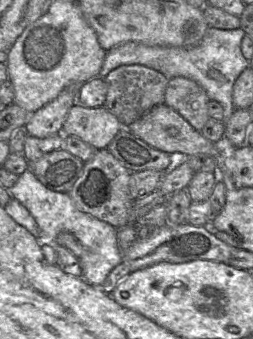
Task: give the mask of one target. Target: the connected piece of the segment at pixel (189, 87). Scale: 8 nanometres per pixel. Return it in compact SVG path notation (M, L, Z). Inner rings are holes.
M182 76L168 80L164 104L176 110L197 131L210 119L209 101L206 91L196 81Z

